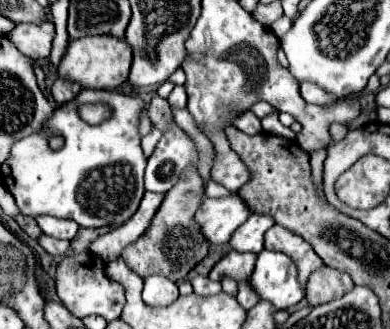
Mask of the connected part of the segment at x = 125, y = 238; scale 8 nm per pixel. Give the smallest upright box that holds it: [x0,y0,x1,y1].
[91,192,165,262]

